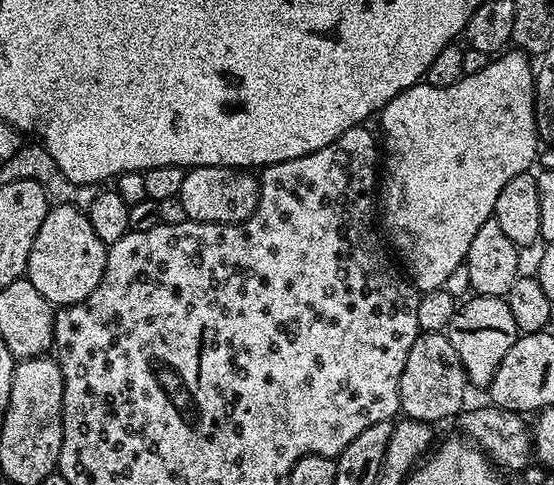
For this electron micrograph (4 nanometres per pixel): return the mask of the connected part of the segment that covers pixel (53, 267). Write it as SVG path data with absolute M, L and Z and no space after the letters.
M52 205L33 240L25 277L52 307L72 306L85 301L97 288L105 273L108 249L108 243L93 232L93 224L82 209Z

